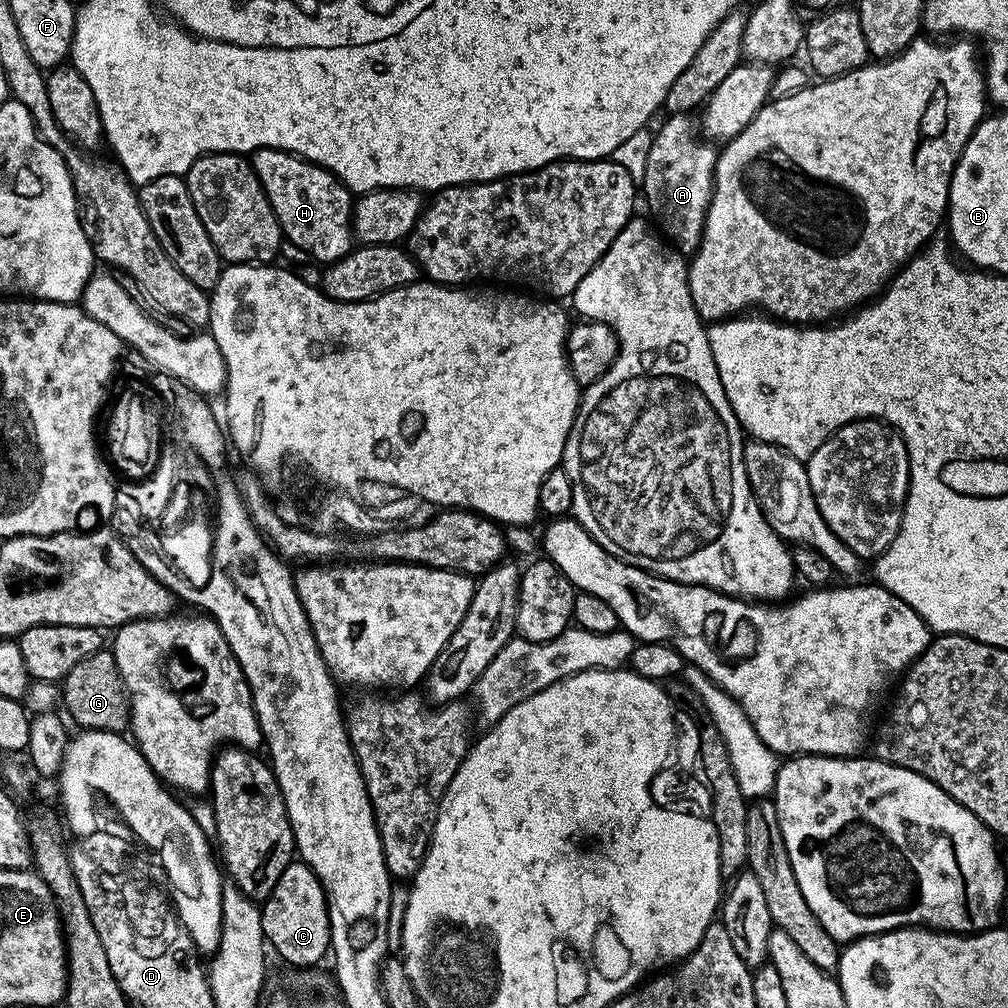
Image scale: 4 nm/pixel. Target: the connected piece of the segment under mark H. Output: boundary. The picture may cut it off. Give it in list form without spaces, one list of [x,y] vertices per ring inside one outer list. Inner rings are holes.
[[[257,148],[251,153],[250,163],[254,174],[258,178],[258,182],[262,186],[262,190],[266,194],[266,198],[270,202],[270,206],[274,210],[274,214],[280,223],[280,231],[283,239],[288,240],[296,248],[301,248],[308,256],[313,256],[320,263],[320,266],[327,266],[336,260],[341,260],[345,254],[351,252],[354,247],[354,196],[353,193],[339,180],[334,173],[327,172],[321,164],[313,164],[311,160],[305,160],[303,156],[295,156],[293,152],[283,152],[280,148]]]

